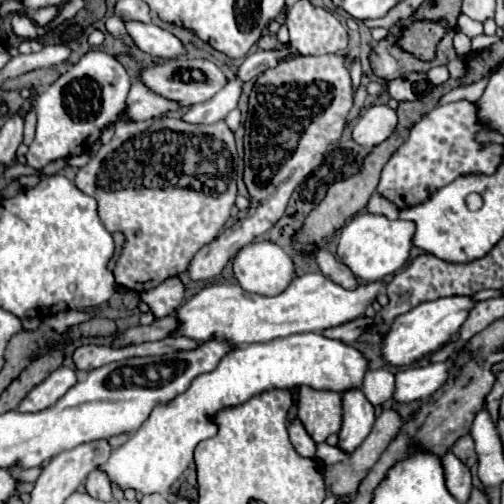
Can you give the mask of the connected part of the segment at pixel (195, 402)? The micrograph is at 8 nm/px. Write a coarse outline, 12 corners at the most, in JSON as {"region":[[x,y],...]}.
{"region":[[318,332],[236,346],[100,468],[166,494],[216,414],[266,390],[346,392],[368,362]]}

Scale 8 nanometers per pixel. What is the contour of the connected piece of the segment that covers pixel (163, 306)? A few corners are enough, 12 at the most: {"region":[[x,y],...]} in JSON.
{"region":[[178,276],[142,292],[156,318],[174,314],[184,300]]}

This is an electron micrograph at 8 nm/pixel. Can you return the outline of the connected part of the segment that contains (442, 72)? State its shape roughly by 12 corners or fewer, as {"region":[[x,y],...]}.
{"region":[[446,66],[428,70],[432,84],[444,84],[450,78]]}

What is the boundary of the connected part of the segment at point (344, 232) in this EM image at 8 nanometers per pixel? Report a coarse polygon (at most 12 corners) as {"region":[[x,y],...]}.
{"region":[[356,214],[338,258],[364,282],[396,274],[414,224]]}

